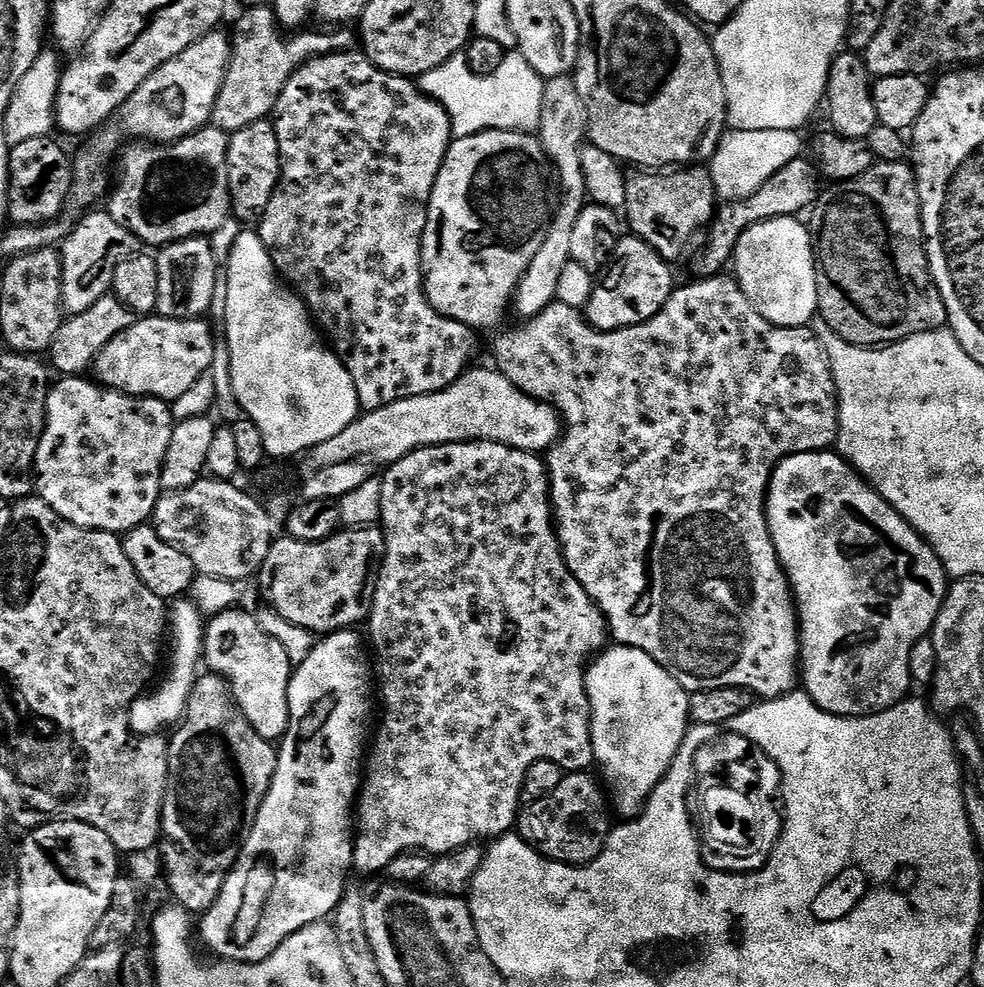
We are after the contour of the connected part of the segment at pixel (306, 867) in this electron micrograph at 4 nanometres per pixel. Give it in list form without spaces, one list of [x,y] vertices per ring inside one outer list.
[[[345,630],[342,632],[330,632],[327,633],[323,637],[324,640],[321,642],[313,643],[312,652],[308,657],[305,658],[304,661],[297,663],[295,665],[294,671],[292,673],[292,681],[290,682],[290,686],[288,687],[288,705],[290,706],[290,722],[288,723],[288,732],[284,736],[283,740],[279,741],[278,744],[278,755],[276,757],[276,773],[274,774],[274,778],[272,779],[272,788],[266,794],[266,798],[262,802],[262,806],[258,810],[258,814],[256,815],[256,821],[254,822],[254,826],[252,827],[252,831],[249,832],[248,837],[244,840],[244,846],[240,849],[240,856],[236,859],[236,864],[233,866],[230,871],[228,871],[228,877],[224,880],[224,885],[222,886],[222,890],[218,894],[218,898],[215,902],[209,906],[207,912],[203,913],[199,917],[198,920],[198,940],[200,936],[200,940],[205,944],[206,947],[209,948],[210,951],[213,952],[213,957],[223,958],[225,960],[235,960],[237,964],[253,964],[254,962],[262,962],[266,958],[270,958],[270,954],[274,949],[279,946],[279,944],[285,940],[287,936],[293,936],[295,932],[298,930],[302,930],[308,924],[315,924],[317,922],[323,921],[325,918],[331,917],[332,913],[336,911],[336,907],[338,906],[338,902],[340,901],[341,896],[344,895],[346,891],[346,885],[344,883],[348,880],[348,872],[350,873],[350,869],[352,868],[352,846],[354,843],[354,805],[358,800],[358,793],[362,787],[362,769],[366,764],[366,740],[364,744],[364,727],[368,724],[368,715],[372,712],[372,696],[374,700],[374,672],[370,667],[369,653],[366,651],[366,644],[360,641],[359,631],[356,630]]]

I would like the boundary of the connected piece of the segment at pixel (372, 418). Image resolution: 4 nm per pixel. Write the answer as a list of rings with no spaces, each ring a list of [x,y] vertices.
[[[472,366],[453,384],[446,386],[440,392],[422,394],[414,398],[402,398],[398,402],[390,402],[390,406],[382,406],[378,410],[364,412],[357,416],[354,422],[350,422],[350,426],[346,426],[346,430],[342,430],[342,434],[334,434],[330,442],[322,442],[312,449],[311,467],[313,469],[325,468],[338,462],[350,462],[361,458],[367,458],[369,461],[377,460],[381,466],[387,466],[406,458],[406,454],[419,448],[429,448],[439,444],[461,444],[467,440],[489,440],[523,452],[544,454],[560,439],[561,431],[562,421],[555,408],[518,390],[518,386],[514,386],[514,382],[510,382],[510,378],[503,376],[495,367],[475,368]]]

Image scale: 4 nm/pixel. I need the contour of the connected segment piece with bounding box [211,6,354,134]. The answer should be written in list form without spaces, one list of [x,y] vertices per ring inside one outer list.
[[[268,6],[245,7],[243,11],[240,21],[236,24],[236,33],[233,31],[230,36],[232,57],[226,70],[226,78],[222,82],[222,90],[218,90],[211,119],[215,127],[229,134],[259,120],[268,120],[276,109],[282,86],[286,86],[294,70],[304,61],[313,60],[315,56],[351,49],[354,44],[353,33],[351,36],[350,33],[344,32],[348,30],[296,30],[291,34],[285,34],[277,24],[271,7]]]

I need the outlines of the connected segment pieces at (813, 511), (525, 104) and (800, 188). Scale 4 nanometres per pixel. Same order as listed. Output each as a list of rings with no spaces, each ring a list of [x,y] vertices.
[[[832,450],[823,452],[796,452],[777,464],[772,472],[772,480],[768,483],[768,499],[766,501],[768,514],[768,529],[776,547],[776,553],[784,572],[788,576],[790,591],[798,613],[798,627],[800,630],[800,658],[799,667],[802,669],[802,688],[811,700],[822,710],[835,716],[870,716],[892,708],[909,695],[908,687],[913,687],[914,681],[910,674],[910,650],[914,642],[925,639],[931,633],[932,624],[938,618],[940,608],[950,587],[950,577],[945,572],[942,562],[934,554],[924,537],[919,536],[890,506],[890,502],[883,500],[867,480],[844,459]]]
[[[461,54],[442,66],[431,68],[426,75],[419,77],[418,83],[424,93],[446,110],[452,123],[453,137],[486,132],[490,128],[532,134],[540,127],[546,80],[522,55],[505,55],[498,70],[489,76],[479,76],[472,72],[466,56]]]
[[[797,158],[786,162],[782,170],[774,174],[754,194],[750,194],[741,200],[730,200],[721,203],[717,207],[716,215],[707,229],[708,245],[700,252],[700,257],[692,264],[693,277],[707,278],[723,273],[729,267],[733,259],[733,252],[736,243],[742,237],[748,227],[755,223],[766,222],[767,219],[782,218],[783,216],[799,217],[807,213],[815,205],[816,197],[822,191],[822,177],[818,171],[817,165],[811,159]]]

